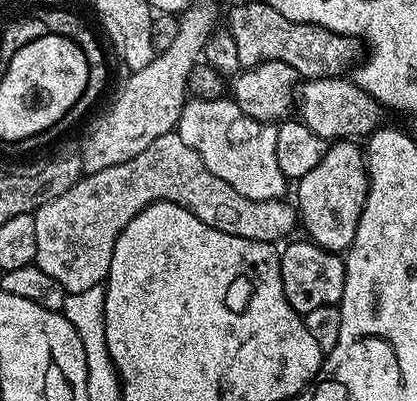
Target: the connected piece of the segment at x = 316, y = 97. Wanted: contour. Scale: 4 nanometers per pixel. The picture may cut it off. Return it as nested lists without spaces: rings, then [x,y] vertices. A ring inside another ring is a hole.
[[[347,76],[313,77],[305,80],[298,89],[298,117],[314,135],[329,143],[349,139],[364,139],[381,128],[382,106],[365,89],[358,87],[355,80]]]

